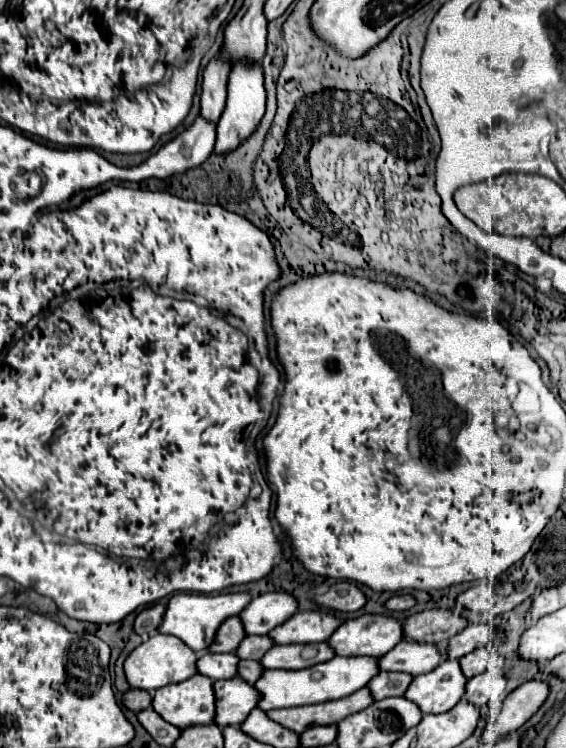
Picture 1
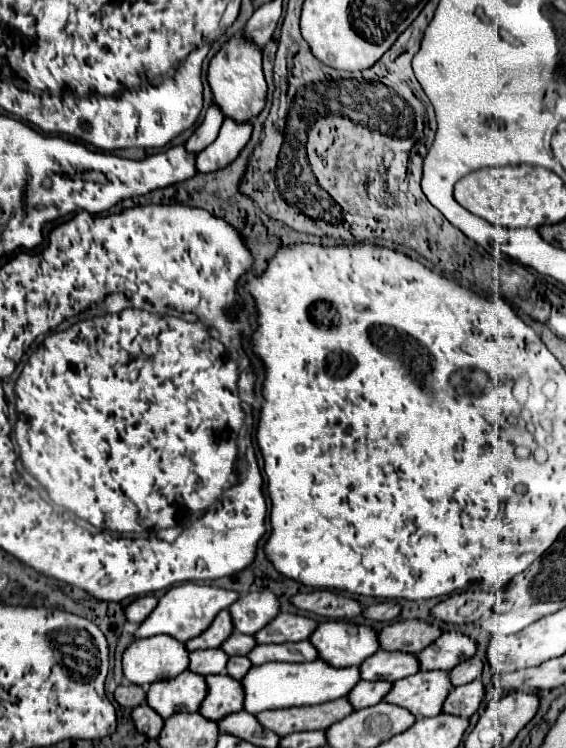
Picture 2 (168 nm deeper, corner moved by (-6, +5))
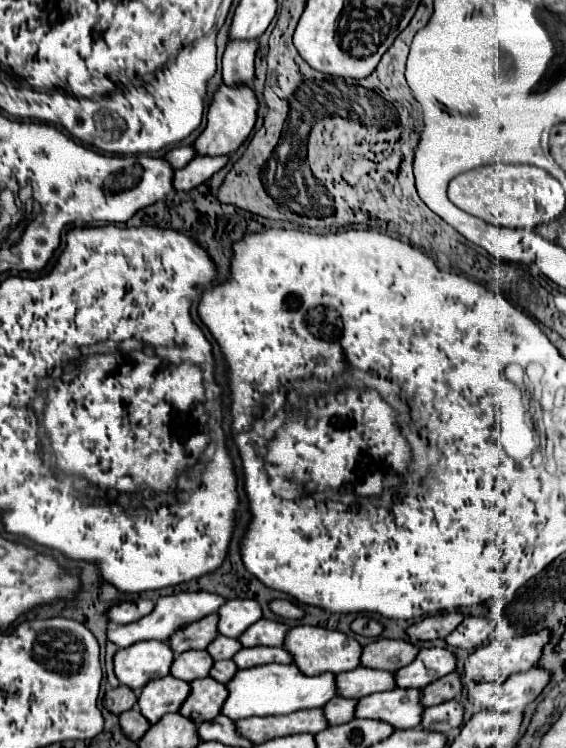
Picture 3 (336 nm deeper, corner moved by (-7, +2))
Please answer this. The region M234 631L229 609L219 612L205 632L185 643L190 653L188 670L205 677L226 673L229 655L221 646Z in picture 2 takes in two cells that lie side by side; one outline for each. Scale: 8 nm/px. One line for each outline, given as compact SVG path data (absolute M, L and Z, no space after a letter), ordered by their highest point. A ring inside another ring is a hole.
M226 609L217 614L216 620L213 620L209 628L205 629L205 632L192 640L188 640L185 646L187 650L189 650L189 653L200 649L221 648L225 640L229 639L229 636L234 634L234 631L235 628L233 626L231 613L229 609Z
M222 648L196 650L189 654L189 669L195 674L210 676L226 673L229 655Z

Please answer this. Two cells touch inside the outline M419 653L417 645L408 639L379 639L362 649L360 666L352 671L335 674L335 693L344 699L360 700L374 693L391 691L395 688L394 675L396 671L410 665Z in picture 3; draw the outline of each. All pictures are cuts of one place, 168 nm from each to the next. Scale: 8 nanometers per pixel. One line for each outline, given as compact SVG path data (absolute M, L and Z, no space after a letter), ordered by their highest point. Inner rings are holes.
M381 638L362 649L359 663L361 667L367 667L367 670L381 670L393 674L410 665L418 653L417 645L408 639Z
M358 666L352 671L335 674L335 693L344 699L360 700L394 688L394 675L387 671Z

